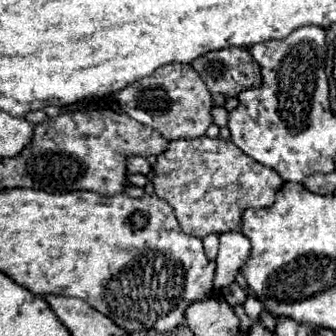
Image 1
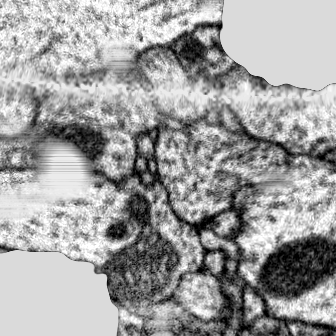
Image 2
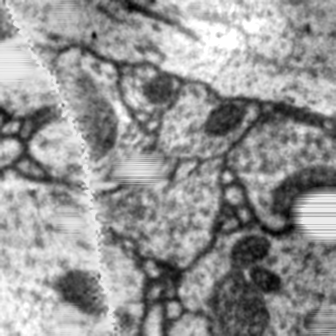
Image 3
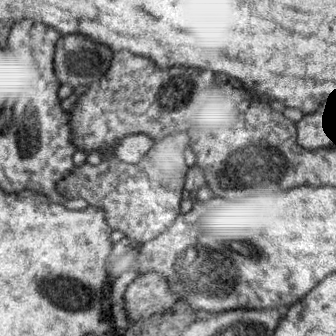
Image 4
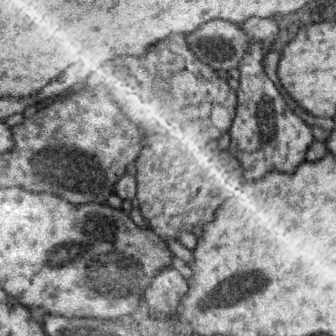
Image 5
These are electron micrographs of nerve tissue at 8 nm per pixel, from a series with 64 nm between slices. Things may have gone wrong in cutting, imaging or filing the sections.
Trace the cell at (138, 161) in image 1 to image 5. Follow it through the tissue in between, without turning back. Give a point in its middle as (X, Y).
(126, 187)

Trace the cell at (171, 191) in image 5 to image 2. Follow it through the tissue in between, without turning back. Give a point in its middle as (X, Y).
(200, 172)

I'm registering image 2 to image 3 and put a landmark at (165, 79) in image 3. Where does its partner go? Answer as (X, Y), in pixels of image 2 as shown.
(191, 38)

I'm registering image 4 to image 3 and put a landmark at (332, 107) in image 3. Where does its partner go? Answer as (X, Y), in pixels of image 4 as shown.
(282, 85)

